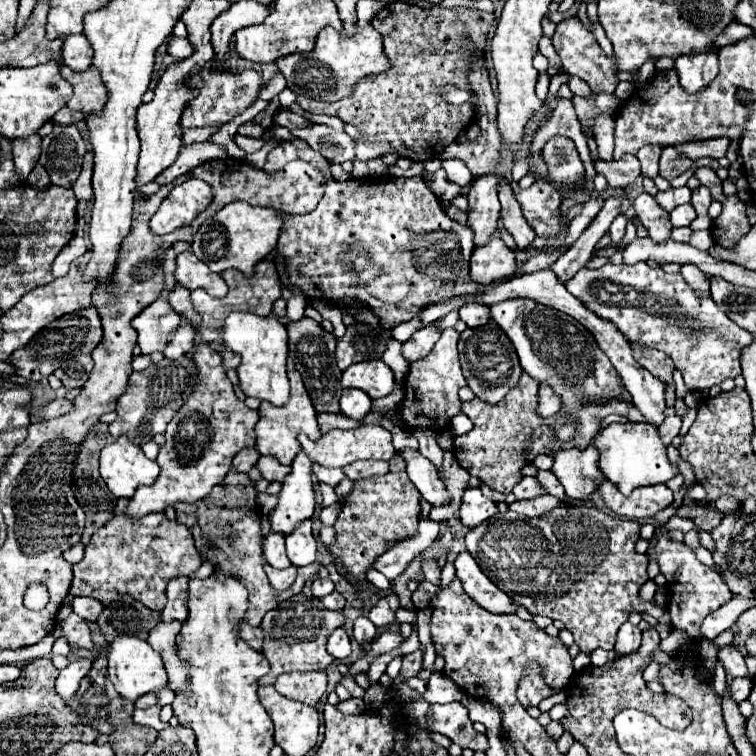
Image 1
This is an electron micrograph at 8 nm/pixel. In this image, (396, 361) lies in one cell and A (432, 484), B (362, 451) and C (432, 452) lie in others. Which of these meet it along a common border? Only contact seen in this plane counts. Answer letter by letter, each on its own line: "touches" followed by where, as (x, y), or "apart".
A: apart
B: apart
C: apart

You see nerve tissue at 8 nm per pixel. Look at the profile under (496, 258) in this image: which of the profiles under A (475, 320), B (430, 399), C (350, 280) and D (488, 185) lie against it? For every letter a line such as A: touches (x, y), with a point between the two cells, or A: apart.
A: apart
B: apart
C: touches (469, 269)
D: touches (485, 242)

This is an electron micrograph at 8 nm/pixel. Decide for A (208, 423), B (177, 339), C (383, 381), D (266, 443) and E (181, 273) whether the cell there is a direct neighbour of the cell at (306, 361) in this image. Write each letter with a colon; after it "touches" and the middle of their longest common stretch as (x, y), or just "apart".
A: apart
B: apart
C: touches (341, 379)
D: touches (306, 390)
E: apart

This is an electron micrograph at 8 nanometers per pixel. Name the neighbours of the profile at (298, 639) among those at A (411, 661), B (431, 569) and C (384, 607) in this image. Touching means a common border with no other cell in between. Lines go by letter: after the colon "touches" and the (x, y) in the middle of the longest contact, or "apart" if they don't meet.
A: apart
B: apart
C: apart

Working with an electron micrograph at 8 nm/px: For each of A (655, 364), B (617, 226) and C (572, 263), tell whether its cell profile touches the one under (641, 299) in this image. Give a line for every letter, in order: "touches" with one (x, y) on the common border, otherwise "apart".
A: touches (658, 351)
B: apart
C: touches (574, 273)

